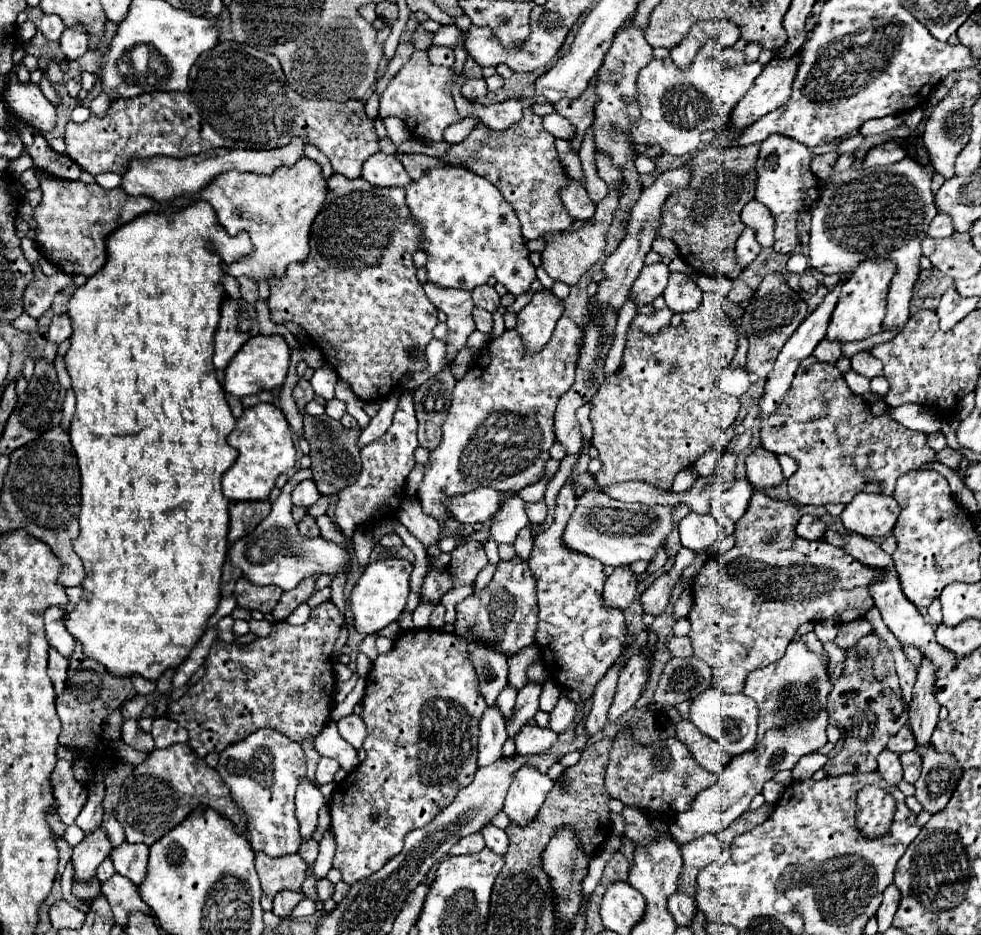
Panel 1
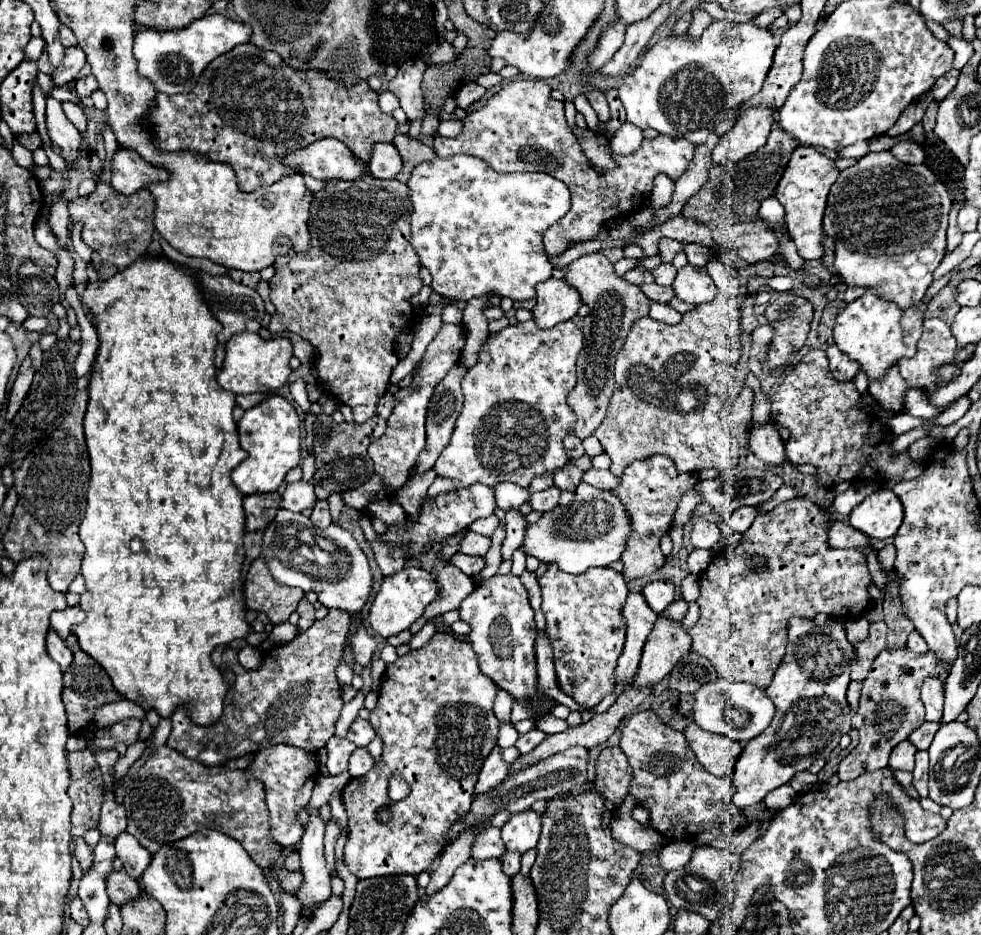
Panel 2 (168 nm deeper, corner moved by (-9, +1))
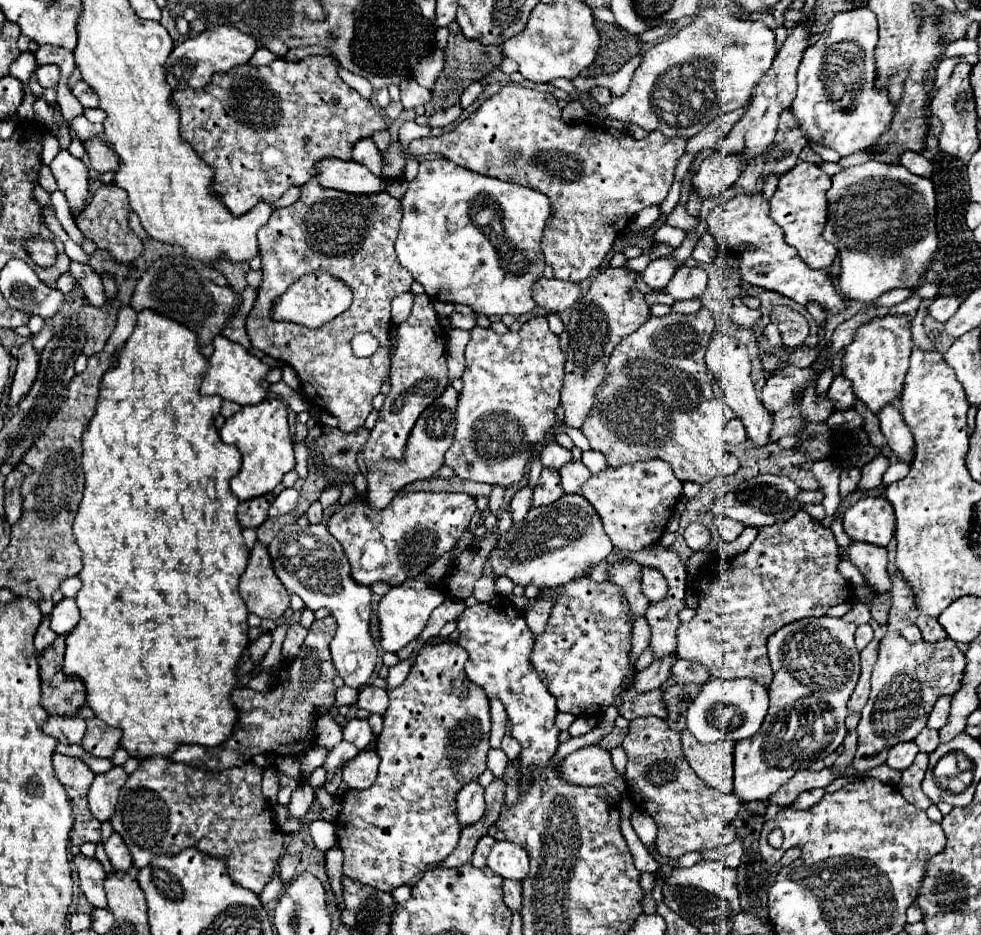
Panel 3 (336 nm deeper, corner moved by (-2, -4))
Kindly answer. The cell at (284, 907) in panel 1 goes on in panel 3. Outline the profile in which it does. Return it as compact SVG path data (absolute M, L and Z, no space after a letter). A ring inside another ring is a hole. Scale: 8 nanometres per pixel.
M299 853L297 855L283 855L279 859L279 877L281 877L283 885L287 885L293 879L297 863L299 863Z

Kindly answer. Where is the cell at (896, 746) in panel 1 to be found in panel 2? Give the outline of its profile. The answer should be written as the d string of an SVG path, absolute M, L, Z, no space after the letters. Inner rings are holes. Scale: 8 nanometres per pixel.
M924 722L920 728L916 728L912 734L910 734L910 742L918 748L918 750L928 750L932 740L934 740L934 734L938 732L940 724L938 722Z

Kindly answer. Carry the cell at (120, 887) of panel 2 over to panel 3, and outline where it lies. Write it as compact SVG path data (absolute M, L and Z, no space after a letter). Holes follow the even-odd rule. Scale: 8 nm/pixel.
M75 855L73 863L77 865L77 873L79 873L79 883L83 889L83 895L87 897L87 901L93 907L107 907L107 899L105 899L105 891L103 891L103 883L105 883L105 869L97 859L85 857L85 855Z

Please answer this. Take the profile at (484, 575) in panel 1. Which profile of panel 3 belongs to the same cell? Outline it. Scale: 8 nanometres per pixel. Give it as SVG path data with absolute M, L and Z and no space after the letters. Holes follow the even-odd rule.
M523 487L515 493L515 497L511 499L509 507L511 507L511 517L513 517L513 523L521 523L527 515L527 511L531 509L531 495L533 495L533 489L531 487Z

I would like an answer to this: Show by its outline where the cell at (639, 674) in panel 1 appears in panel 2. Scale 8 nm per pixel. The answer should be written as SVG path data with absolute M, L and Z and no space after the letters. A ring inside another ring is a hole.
M658 616L640 660L636 686L652 686L668 676L674 664L690 650L692 638L686 634L680 622Z

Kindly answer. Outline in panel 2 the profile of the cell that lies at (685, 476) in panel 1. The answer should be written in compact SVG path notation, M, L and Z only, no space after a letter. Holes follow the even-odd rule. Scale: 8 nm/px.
M662 454L650 456L646 460L636 460L624 470L624 474L620 476L620 484L616 486L616 490L610 490L610 492L620 498L620 502L626 506L626 512L630 514L632 530L626 542L626 550L620 558L624 562L626 580L632 580L634 576L636 578L650 576L664 564L664 554L660 550L660 538L668 532L680 498L686 494L686 490L696 486L698 480L700 480L698 474L678 472L674 462Z

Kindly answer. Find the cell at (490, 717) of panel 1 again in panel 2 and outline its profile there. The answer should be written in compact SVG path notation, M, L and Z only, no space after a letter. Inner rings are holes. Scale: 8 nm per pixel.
M496 746L490 756L486 758L480 774L478 774L478 782L476 782L476 790L474 790L474 796L476 794L488 794L488 790L492 790L492 786L498 786L502 782L502 778L506 776L508 772L508 764L502 760L500 756L500 748Z

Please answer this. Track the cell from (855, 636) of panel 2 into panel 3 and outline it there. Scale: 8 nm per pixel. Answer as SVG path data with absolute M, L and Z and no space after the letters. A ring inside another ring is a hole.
M859 625L857 633L855 633L855 647L861 651L865 649L865 645L873 639L873 629L869 625Z

